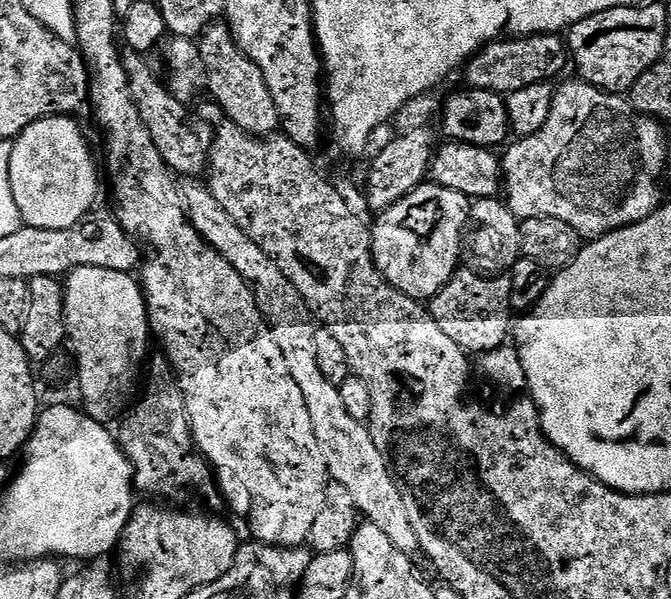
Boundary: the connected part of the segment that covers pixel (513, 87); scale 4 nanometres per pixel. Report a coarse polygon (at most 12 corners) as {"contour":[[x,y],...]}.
{"contour":[[559,35],[501,38],[466,65],[469,89],[511,94],[570,64]]}

